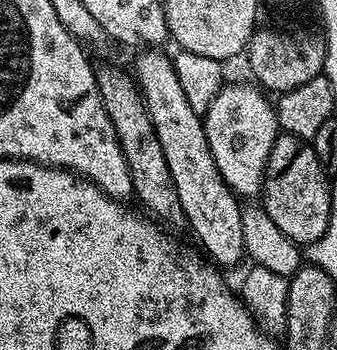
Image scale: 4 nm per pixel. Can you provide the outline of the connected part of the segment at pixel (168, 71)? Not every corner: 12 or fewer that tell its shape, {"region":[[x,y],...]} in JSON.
{"region":[[148,48],[135,85],[187,229],[217,267],[246,258],[222,180],[173,59]]}

